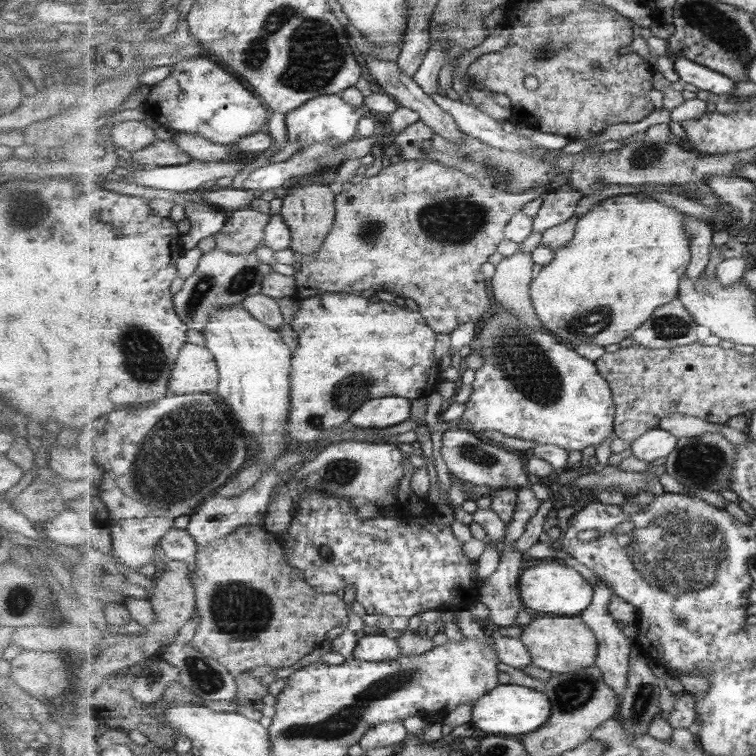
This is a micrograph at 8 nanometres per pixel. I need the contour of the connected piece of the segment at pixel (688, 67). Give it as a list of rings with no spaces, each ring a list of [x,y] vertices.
[[[675,58],[673,64],[679,77],[695,85],[699,90],[711,91],[725,98],[724,94],[733,94],[733,90],[737,88],[737,82],[729,75],[711,70],[708,66],[693,62],[689,58]]]

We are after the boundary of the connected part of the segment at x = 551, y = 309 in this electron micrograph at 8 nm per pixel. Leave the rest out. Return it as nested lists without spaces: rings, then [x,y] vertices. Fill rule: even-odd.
[[[623,194],[603,200],[595,206],[588,214],[585,214],[578,220],[576,225],[576,234],[574,240],[567,246],[556,252],[554,262],[542,268],[542,271],[534,279],[530,288],[530,295],[539,318],[545,329],[553,333],[563,342],[572,346],[579,344],[599,344],[600,346],[609,346],[623,342],[629,336],[633,337],[636,330],[640,329],[656,312],[660,306],[669,304],[678,298],[680,283],[688,271],[689,264],[692,262],[692,236],[688,234],[686,228],[686,217],[688,215],[677,211],[675,208],[658,202],[651,196],[642,196],[642,194]]]

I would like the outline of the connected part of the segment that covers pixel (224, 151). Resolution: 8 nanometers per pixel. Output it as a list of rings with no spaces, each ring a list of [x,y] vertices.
[[[175,132],[173,141],[183,149],[187,151],[187,154],[193,157],[193,160],[211,162],[225,160],[233,146],[220,145],[211,140],[201,136],[200,134]]]

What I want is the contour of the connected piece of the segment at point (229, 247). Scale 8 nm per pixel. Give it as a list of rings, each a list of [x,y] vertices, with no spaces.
[[[245,208],[229,213],[228,224],[215,235],[216,248],[233,254],[254,252],[263,244],[271,215]]]

